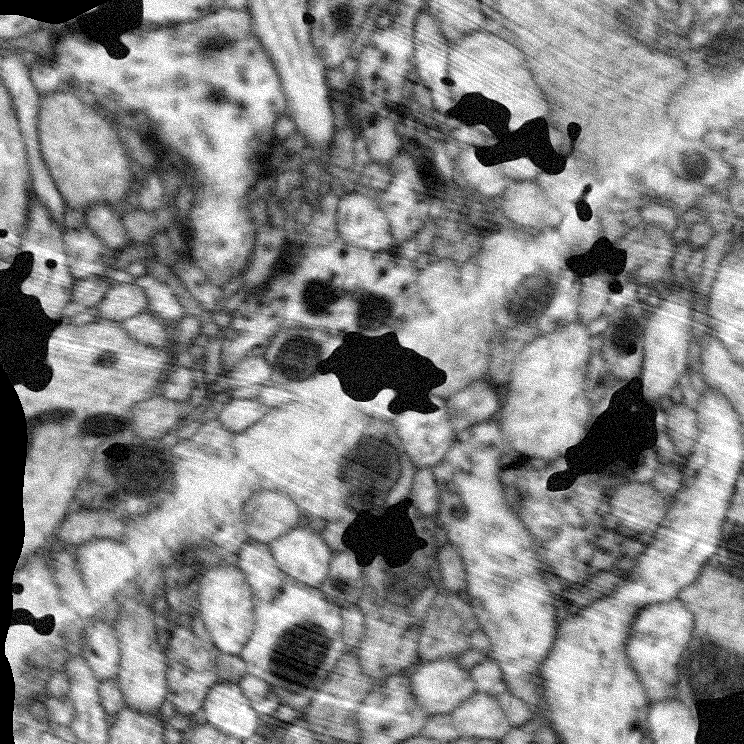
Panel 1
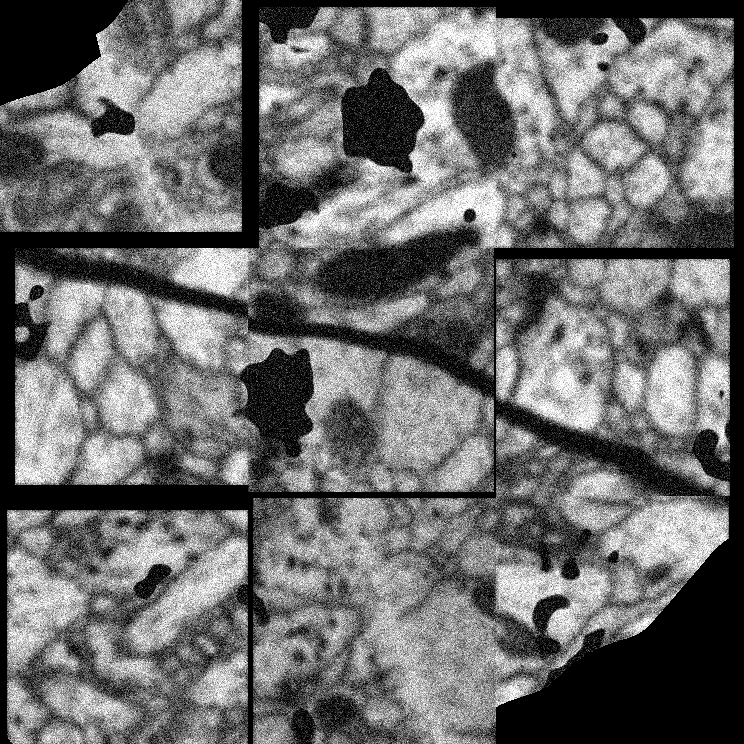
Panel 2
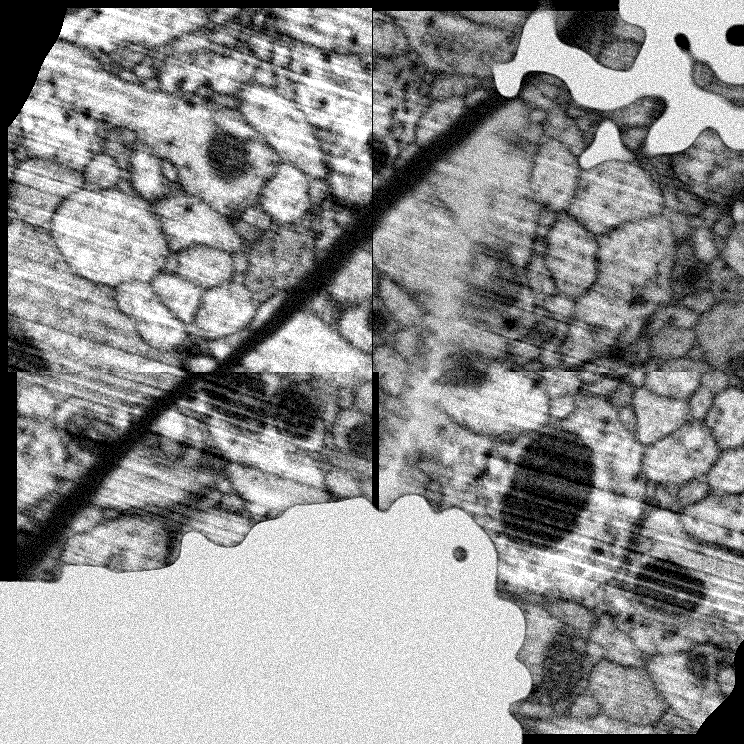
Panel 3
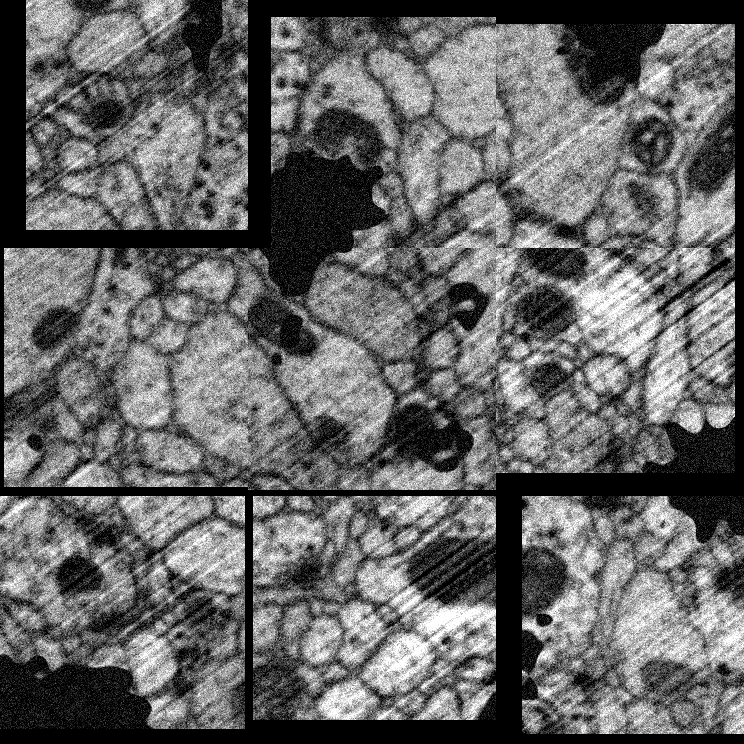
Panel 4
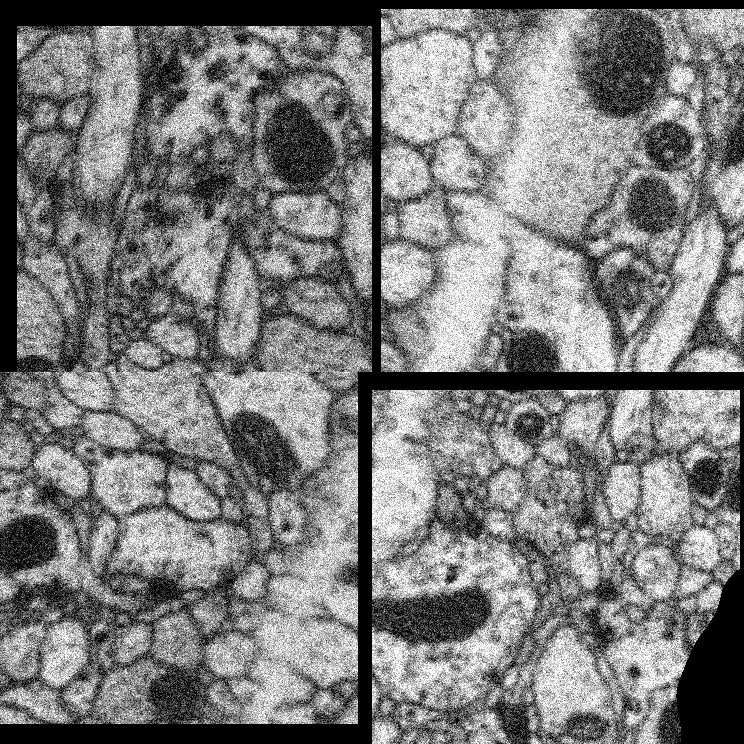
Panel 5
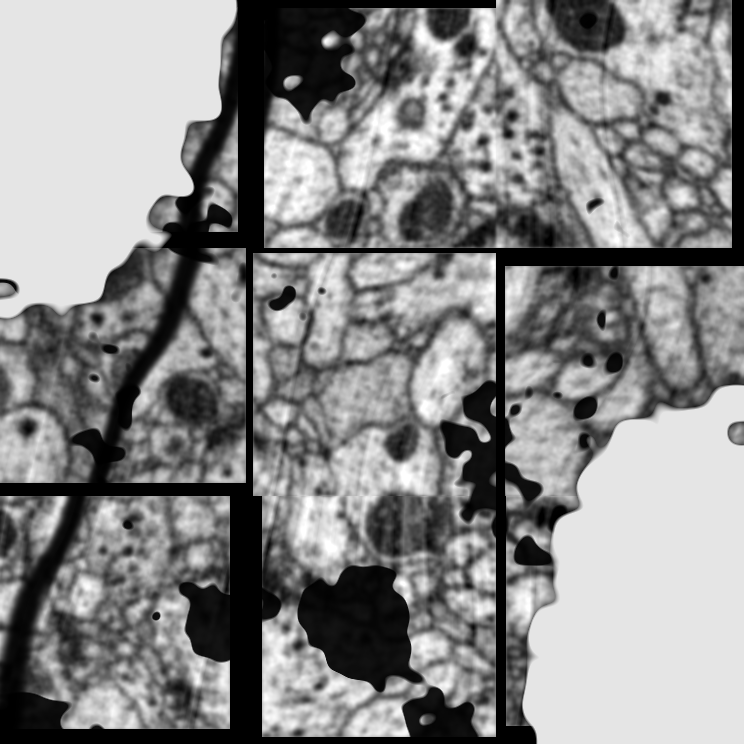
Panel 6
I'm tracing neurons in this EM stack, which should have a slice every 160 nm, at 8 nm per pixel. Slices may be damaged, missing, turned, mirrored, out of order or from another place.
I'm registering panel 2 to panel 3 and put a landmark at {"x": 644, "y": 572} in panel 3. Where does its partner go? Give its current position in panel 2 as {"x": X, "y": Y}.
{"x": 560, "y": 34}

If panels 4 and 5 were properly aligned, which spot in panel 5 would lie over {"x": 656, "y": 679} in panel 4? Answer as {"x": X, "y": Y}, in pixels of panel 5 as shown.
{"x": 567, "y": 723}

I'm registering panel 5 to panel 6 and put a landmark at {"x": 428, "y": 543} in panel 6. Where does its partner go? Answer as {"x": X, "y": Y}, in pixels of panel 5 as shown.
{"x": 249, "y": 479}

